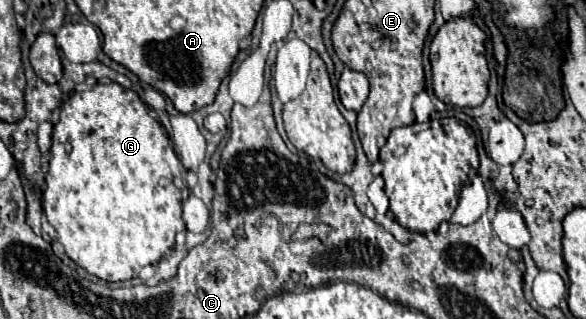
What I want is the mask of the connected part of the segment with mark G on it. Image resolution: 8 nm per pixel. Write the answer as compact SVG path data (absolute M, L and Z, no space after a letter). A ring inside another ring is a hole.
M107 82L107 84L97 84L97 86L93 86L93 88L91 88L91 90L77 90L77 92L73 92L73 94L71 94L71 96L69 96L69 100L67 100L67 102L65 102L65 104L63 104L63 108L61 108L61 118L59 118L59 124L57 124L57 126L55 126L55 130L53 130L53 146L51 146L51 154L53 154L53 158L51 158L51 162L49 162L49 170L47 170L47 176L45 176L45 192L43 192L43 212L45 212L45 216L47 216L47 220L49 220L49 224L51 224L51 226L53 226L53 228L55 228L55 232L57 232L57 240L59 240L59 242L61 242L61 244L63 244L63 248L65 248L65 254L67 254L67 256L69 256L69 258L71 258L71 260L73 260L73 262L75 262L75 264L79 264L79 266L81 266L81 268L85 268L85 270L87 270L87 272L89 272L89 274L93 274L93 276L97 276L97 278L101 278L101 280L105 280L105 282L125 282L125 280L131 280L131 278L135 278L135 276L137 276L137 274L139 274L139 270L141 270L141 268L143 268L143 266L149 266L149 264L157 264L157 262L159 262L159 260L161 260L161 258L163 258L163 256L165 256L165 252L167 252L167 250L171 250L171 248L173 248L173 246L175 246L175 234L177 234L177 232L181 232L181 230L185 230L185 222L183 222L183 218L182 218L182 206L181 206L181 190L177 190L177 188L178 188L178 189L184 189L184 188L185 188L185 187L188 187L188 184L187 184L187 182L186 182L186 174L187 174L187 171L186 171L186 170L185 170L185 168L183 168L183 164L181 164L181 162L179 162L179 158L177 158L177 154L175 154L175 150L173 150L173 144L171 144L171 140L169 140L169 136L167 136L167 132L165 132L165 130L163 130L163 126L161 126L161 124L159 124L159 122L157 122L157 120L155 120L155 116L153 116L153 114L151 114L151 110L149 110L149 108L147 108L147 106L145 106L145 104L143 104L143 102L141 102L141 98L139 98L139 96L137 96L137 93L135 93L135 92L133 92L133 90L127 90L127 88L123 88L123 86L121 86L121 84L117 84L117 82ZM66 143L69 143L69 144L70 144L70 145L71 145L71 151L70 151L70 152L67 152L67 151L66 151L66 149L65 149L65 144L66 144ZM159 178L172 178L172 179L171 179L171 180L172 180L172 183L173 183L173 184L174 184L174 186L175 186L175 187L177 187L177 188L171 188L171 186L159 186Z

